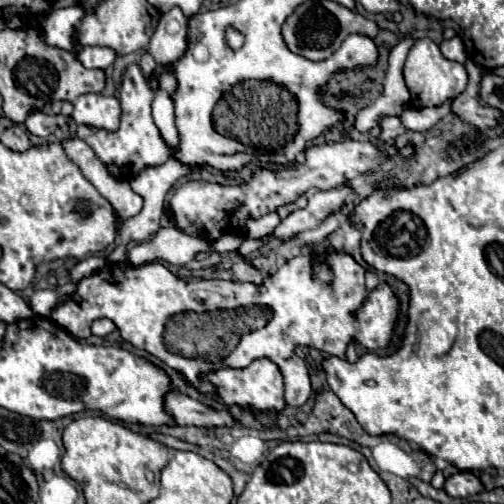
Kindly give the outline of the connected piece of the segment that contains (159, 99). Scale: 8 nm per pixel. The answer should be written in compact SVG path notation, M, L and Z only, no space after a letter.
M163 74L159 80L159 90L157 96L153 100L153 120L155 126L159 128L163 140L171 146L177 146L179 138L177 138L177 128L175 128L175 116L173 116L173 94L175 86L175 78L171 74Z

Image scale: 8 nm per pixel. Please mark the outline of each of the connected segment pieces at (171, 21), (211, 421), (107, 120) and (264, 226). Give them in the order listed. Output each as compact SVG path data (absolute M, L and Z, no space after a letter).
M179 8L161 16L157 30L149 42L149 52L157 64L171 64L183 56L187 48L187 18Z
M167 392L165 394L165 412L181 426L233 426L233 418L227 412L213 410L185 394Z
M83 94L75 102L71 118L77 124L87 124L105 130L117 130L121 120L121 104L115 96Z
M269 212L257 220L249 220L249 224L245 226L245 236L249 236L249 238L267 236L275 228L277 228L277 212Z

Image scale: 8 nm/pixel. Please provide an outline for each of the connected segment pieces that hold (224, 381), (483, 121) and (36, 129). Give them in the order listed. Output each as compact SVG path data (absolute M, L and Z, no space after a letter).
M255 360L253 364L249 364L247 368L241 370L233 370L233 368L223 368L217 370L209 376L205 376L207 380L211 380L217 386L217 394L215 398L227 406L251 406L257 410L283 410L285 408L285 400L283 400L283 376L279 372L279 368L267 360Z
M473 60L465 62L467 74L469 74L469 84L467 88L453 100L451 110L455 116L459 116L461 120L477 126L477 128L485 128L485 126L495 126L497 120L503 116L499 110L493 110L491 106L483 106L477 100L477 82L481 80L481 66L475 64Z
M39 110L31 112L31 114L27 116L27 120L23 122L25 128L27 128L31 134L35 134L35 136L49 136L49 134L53 134L57 128L61 128L63 124L67 123L68 117L64 115L43 114L43 112L39 112Z

